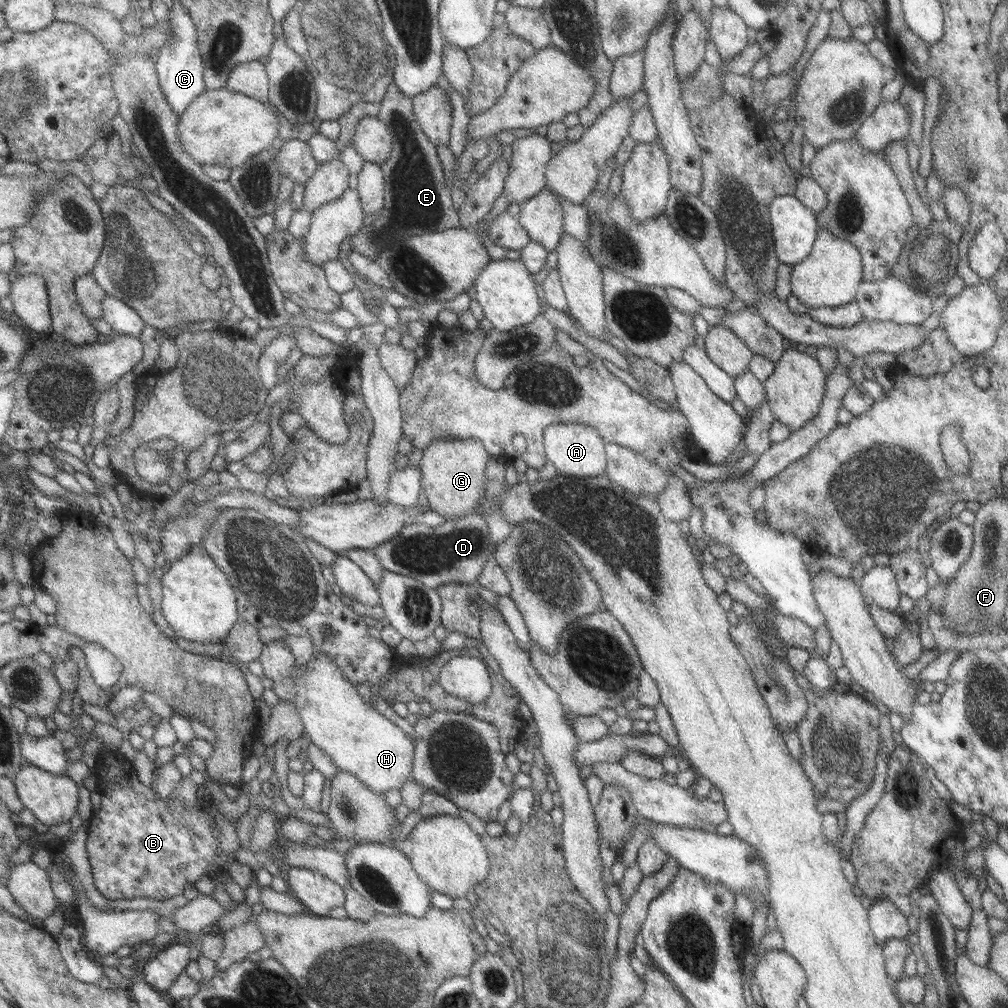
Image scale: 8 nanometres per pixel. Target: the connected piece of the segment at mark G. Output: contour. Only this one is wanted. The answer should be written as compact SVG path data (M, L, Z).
M453 438L449 440L433 440L433 444L429 444L423 450L424 457L420 462L420 470L422 473L423 484L423 500L431 504L431 510L443 516L447 521L451 519L461 518L462 516L473 513L475 508L479 506L485 488L483 488L483 468L486 468L487 458L489 454L485 454L484 445L477 439Z

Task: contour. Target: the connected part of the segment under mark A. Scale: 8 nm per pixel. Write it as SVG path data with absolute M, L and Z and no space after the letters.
M551 423L542 430L544 461L556 471L556 474L562 476L589 478L604 475L607 463L604 443L597 431L581 423Z

